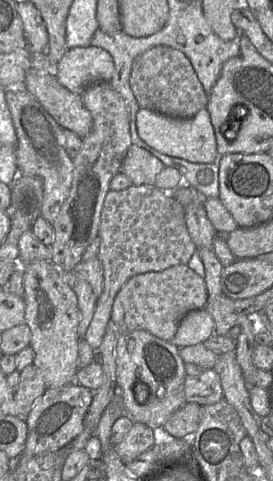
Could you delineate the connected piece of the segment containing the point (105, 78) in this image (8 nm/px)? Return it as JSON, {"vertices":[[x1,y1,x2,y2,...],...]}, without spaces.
{"vertices":[[89,45,68,48,53,68,59,83,75,94,82,94,87,85,109,82,114,73,114,62,104,49]]}

